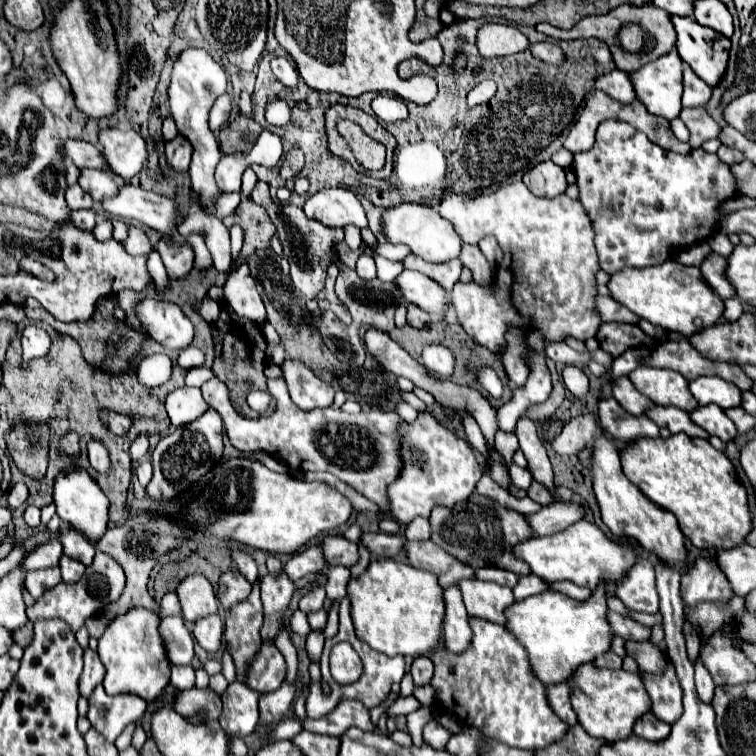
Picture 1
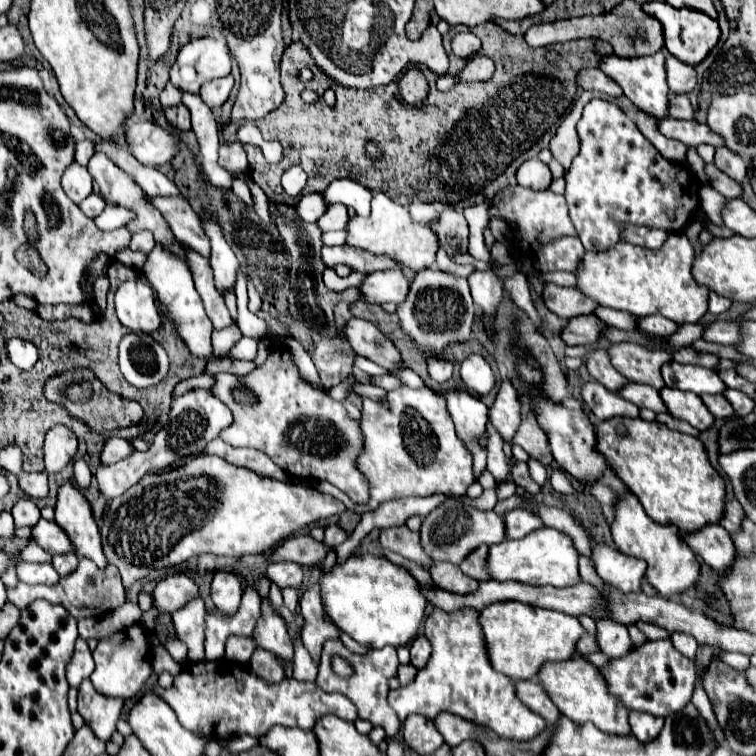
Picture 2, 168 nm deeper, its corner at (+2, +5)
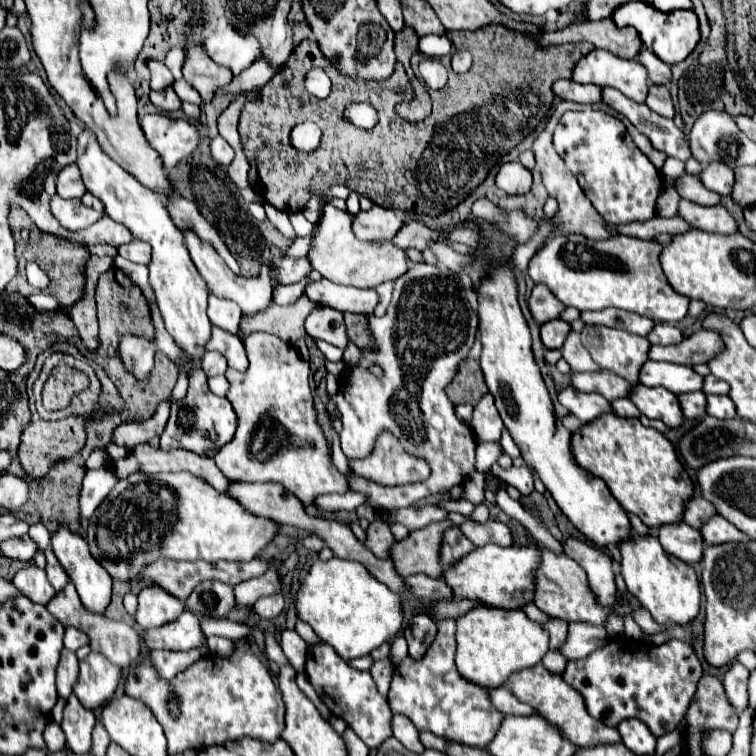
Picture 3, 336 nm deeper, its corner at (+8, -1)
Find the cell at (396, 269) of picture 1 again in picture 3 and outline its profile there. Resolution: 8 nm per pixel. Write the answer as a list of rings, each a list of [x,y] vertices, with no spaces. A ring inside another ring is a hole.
[[[306,276],[300,282],[290,285],[280,285],[273,291],[273,300],[279,305],[294,303],[305,290],[306,285],[310,282]]]

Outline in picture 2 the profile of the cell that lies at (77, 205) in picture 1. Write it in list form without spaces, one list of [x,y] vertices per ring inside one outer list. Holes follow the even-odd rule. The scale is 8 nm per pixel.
[[[72,163],[62,175],[62,189],[74,203],[82,203],[92,193],[92,177],[88,169]]]

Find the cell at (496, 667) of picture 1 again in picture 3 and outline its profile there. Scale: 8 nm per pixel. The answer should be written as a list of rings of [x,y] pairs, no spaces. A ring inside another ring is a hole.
[[[446,619],[440,623],[436,639],[420,661],[406,657],[404,663],[396,665],[388,691],[388,705],[392,713],[406,715],[418,731],[430,731],[464,745],[486,749],[496,737],[496,731],[504,721],[504,713],[492,705],[490,691],[486,687],[480,687],[458,673],[454,657],[456,621]]]

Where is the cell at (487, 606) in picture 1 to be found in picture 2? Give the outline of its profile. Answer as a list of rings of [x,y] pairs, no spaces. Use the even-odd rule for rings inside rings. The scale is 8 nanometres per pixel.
[[[434,563],[430,571],[430,577],[432,581],[442,587],[442,589],[448,589],[452,593],[458,593],[458,595],[466,595],[470,591],[474,591],[478,587],[478,581],[472,579],[472,577],[466,577],[460,567],[456,565],[450,565],[450,563]]]

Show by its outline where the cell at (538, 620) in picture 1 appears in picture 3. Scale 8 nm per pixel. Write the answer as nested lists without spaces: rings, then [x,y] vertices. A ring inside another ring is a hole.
[[[474,607],[466,615],[458,617],[456,625],[456,667],[466,679],[484,687],[504,685],[512,673],[542,663],[542,657],[548,653],[548,631],[530,621],[520,609]]]

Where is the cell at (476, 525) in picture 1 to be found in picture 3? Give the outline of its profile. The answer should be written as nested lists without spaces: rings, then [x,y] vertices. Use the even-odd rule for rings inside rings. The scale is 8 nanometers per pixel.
[[[450,519],[430,523],[418,531],[412,531],[408,539],[402,539],[392,547],[392,561],[400,575],[408,577],[414,573],[426,573],[432,577],[442,577],[440,547],[442,537],[448,529],[456,527]]]

